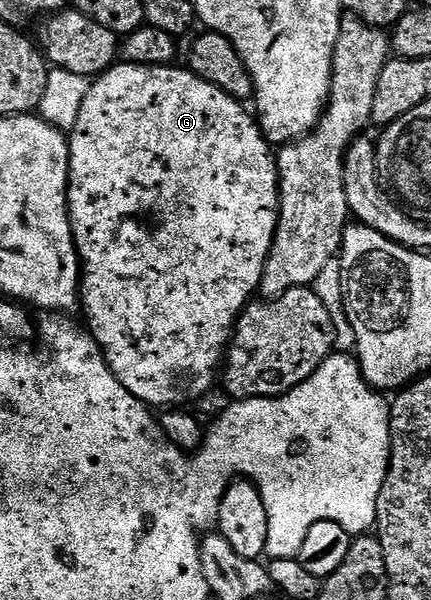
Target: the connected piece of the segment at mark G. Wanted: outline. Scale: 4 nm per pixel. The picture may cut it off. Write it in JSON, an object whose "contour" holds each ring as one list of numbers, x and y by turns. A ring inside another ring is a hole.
{"contour":[[115,63,91,83,88,98,80,106,80,118,76,118,76,126,68,136,70,185,66,187,66,201,80,261,80,308,86,311,88,331,106,357,110,373,122,383,124,390,158,410,189,405,189,400,200,399,216,384,216,373,238,317,262,287,262,271,278,225,278,162,275,149,259,128,257,119,246,113,247,105,243,101,224,94,224,90,204,82,204,78,185,67,176,67]]}

